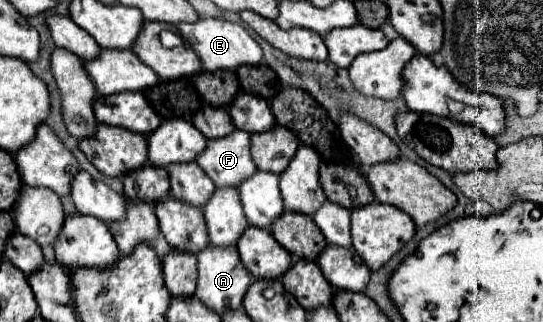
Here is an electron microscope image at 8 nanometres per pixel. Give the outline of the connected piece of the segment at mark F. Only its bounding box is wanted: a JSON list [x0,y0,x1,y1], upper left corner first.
[196,130,256,188]

